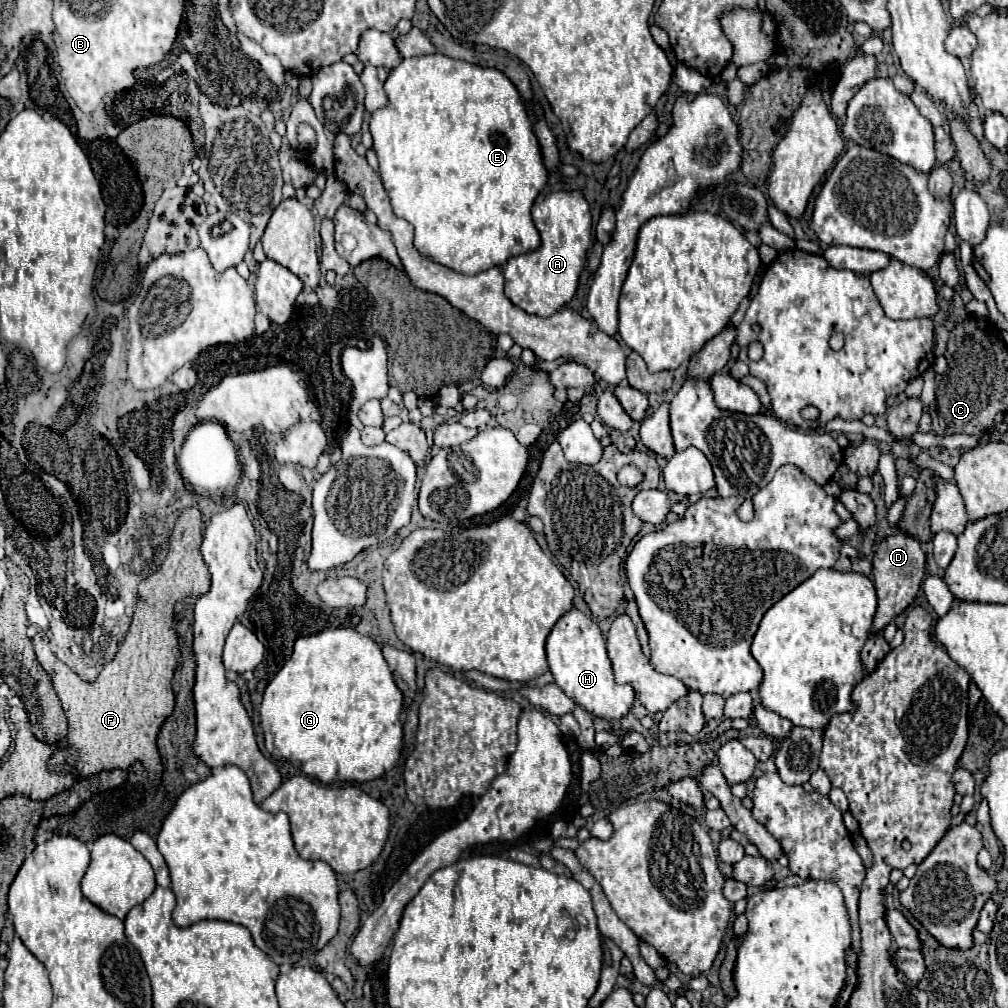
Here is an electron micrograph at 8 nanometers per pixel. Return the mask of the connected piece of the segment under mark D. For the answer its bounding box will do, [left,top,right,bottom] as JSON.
[872,532,926,632]

